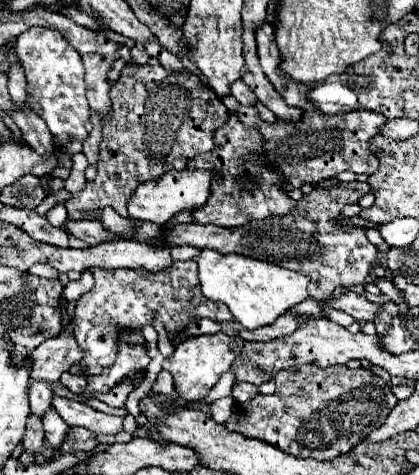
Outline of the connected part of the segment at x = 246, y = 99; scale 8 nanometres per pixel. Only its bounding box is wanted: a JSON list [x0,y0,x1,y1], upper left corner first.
[230,80,256,106]

